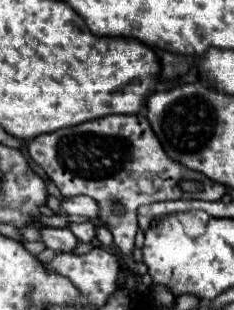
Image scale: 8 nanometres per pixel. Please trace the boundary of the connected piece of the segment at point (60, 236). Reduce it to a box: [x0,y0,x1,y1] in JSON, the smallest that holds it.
[40,227,78,251]

